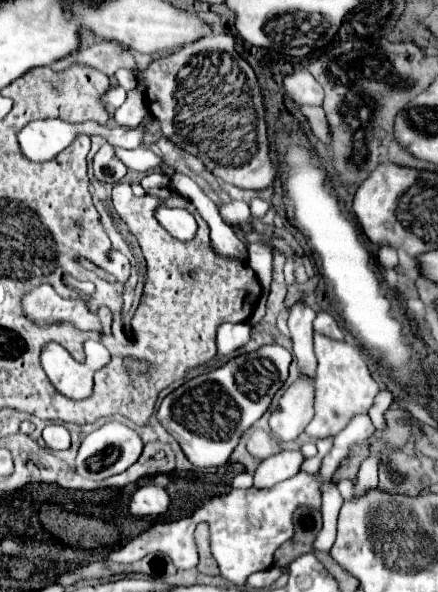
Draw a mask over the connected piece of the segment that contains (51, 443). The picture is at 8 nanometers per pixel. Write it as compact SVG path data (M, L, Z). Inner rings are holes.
M50 424L44 428L42 438L48 448L52 450L66 450L70 448L70 434L62 424Z

